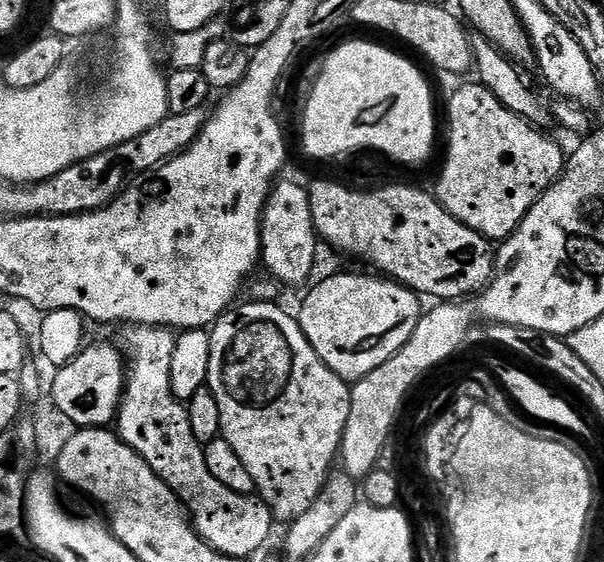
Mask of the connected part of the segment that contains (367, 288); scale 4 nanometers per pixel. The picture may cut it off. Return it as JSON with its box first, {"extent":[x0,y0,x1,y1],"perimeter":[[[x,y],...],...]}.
{"extent":[298,272,422,382],"perimeter":[[[344,272],[341,276],[328,276],[321,284],[313,283],[307,289],[308,297],[305,298],[300,312],[298,311],[300,328],[306,334],[310,346],[314,346],[318,358],[322,358],[322,362],[326,362],[326,366],[330,366],[334,374],[349,382],[369,376],[371,372],[378,370],[378,366],[398,354],[414,334],[422,315],[422,300],[417,293],[391,278],[376,276],[355,276],[352,272]]]}

